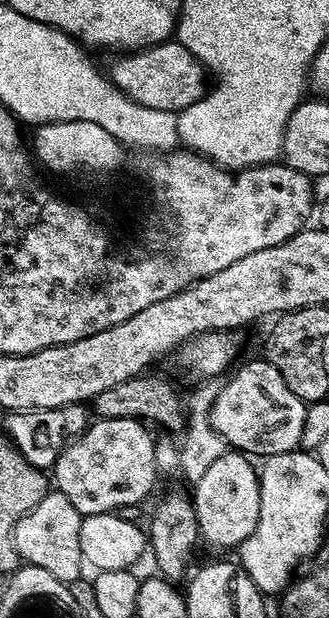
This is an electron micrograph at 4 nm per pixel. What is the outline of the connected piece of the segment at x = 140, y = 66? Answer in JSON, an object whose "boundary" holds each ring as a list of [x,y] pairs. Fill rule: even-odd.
{"boundary":[[[171,38],[150,48],[139,48],[136,52],[115,55],[110,64],[108,77],[128,98],[151,109],[183,112],[208,91],[208,73],[201,60],[188,49]]]}

